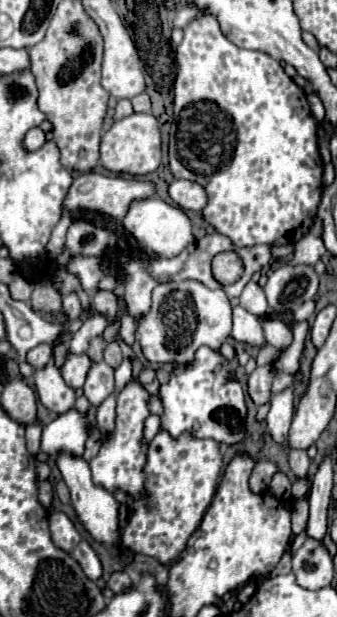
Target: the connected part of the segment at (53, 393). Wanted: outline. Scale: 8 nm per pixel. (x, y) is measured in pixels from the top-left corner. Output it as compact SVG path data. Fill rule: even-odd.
M53 355L49 361L49 366L45 370L35 370L33 376L35 376L39 400L43 402L45 408L49 408L57 414L65 414L65 412L73 410L75 390L69 388L65 384L65 380L61 378L61 372L55 368Z

